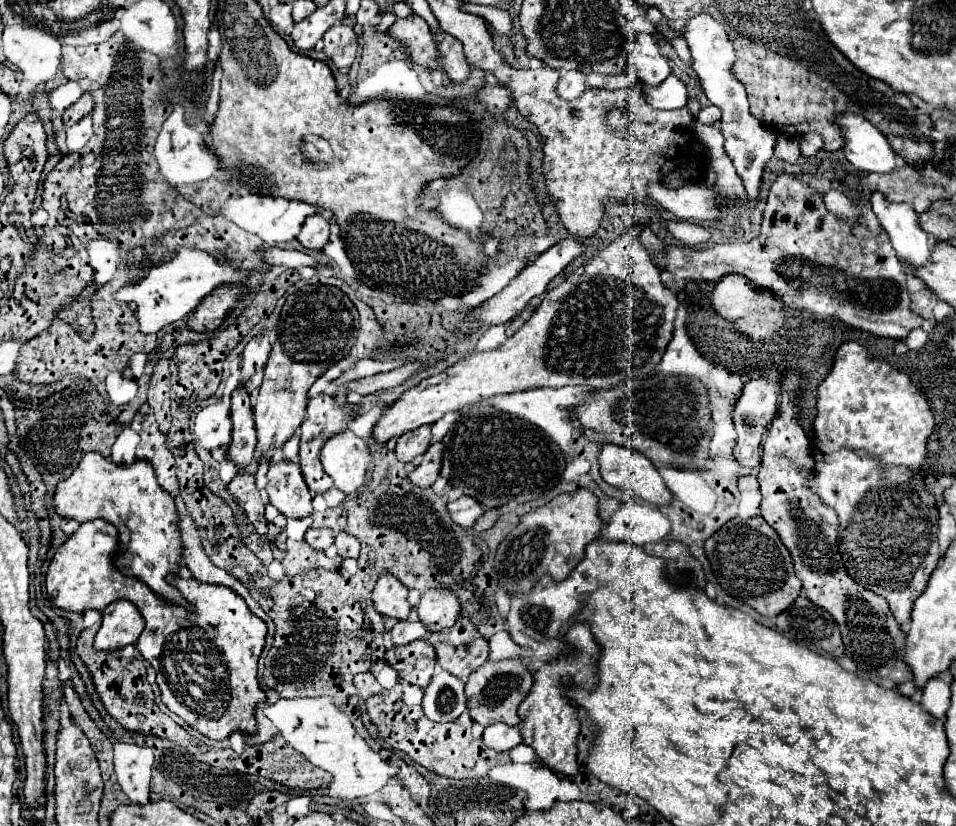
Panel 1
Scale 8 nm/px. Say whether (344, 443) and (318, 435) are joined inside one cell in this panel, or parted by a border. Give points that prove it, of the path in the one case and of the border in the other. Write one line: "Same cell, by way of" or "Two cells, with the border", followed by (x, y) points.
Two cells, with the border (334, 487), (334, 482), (325, 472), (319, 456), (327, 440), (334, 438), (337, 434), (344, 431), (348, 432)

